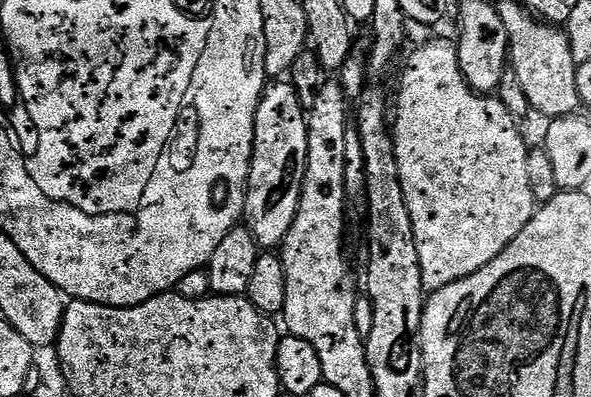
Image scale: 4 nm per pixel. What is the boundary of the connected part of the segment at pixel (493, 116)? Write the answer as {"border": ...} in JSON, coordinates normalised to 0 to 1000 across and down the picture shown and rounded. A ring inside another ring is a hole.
{"border":[[[739,93],[734,103],[726,103],[721,113],[712,113],[692,144],[692,156],[685,164],[685,176],[679,184],[679,229],[668,244],[668,302],[662,315],[665,358],[668,360],[668,401],[675,411],[675,451],[682,461],[682,501],[689,511],[689,531],[695,542],[699,564],[699,589],[702,592],[702,622],[709,632],[709,673],[712,675],[712,700],[716,723],[726,738],[743,733],[750,723],[770,715],[777,703],[790,693],[804,693],[838,642],[844,642],[866,607],[885,572],[902,549],[905,534],[905,509],[898,491],[898,461],[892,451],[892,390],[897,368],[888,365],[882,348],[882,335],[875,327],[876,297],[868,295],[851,270],[846,244],[839,239],[816,239],[805,234],[790,209],[783,179],[777,169],[777,139],[773,116],[765,101],[753,93]]]}

